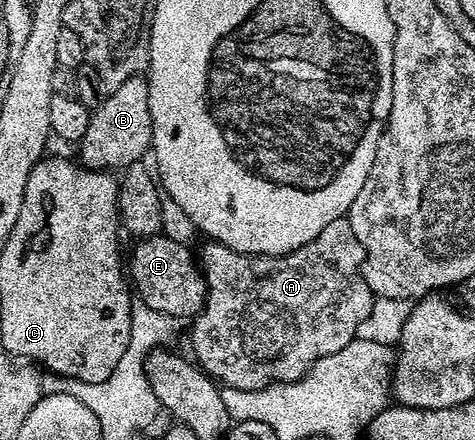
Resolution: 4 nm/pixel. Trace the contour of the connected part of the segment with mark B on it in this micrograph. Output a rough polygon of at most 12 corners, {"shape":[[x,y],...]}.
{"shape":[[132,75],[93,111],[78,158],[122,170],[154,141],[149,84]]}

